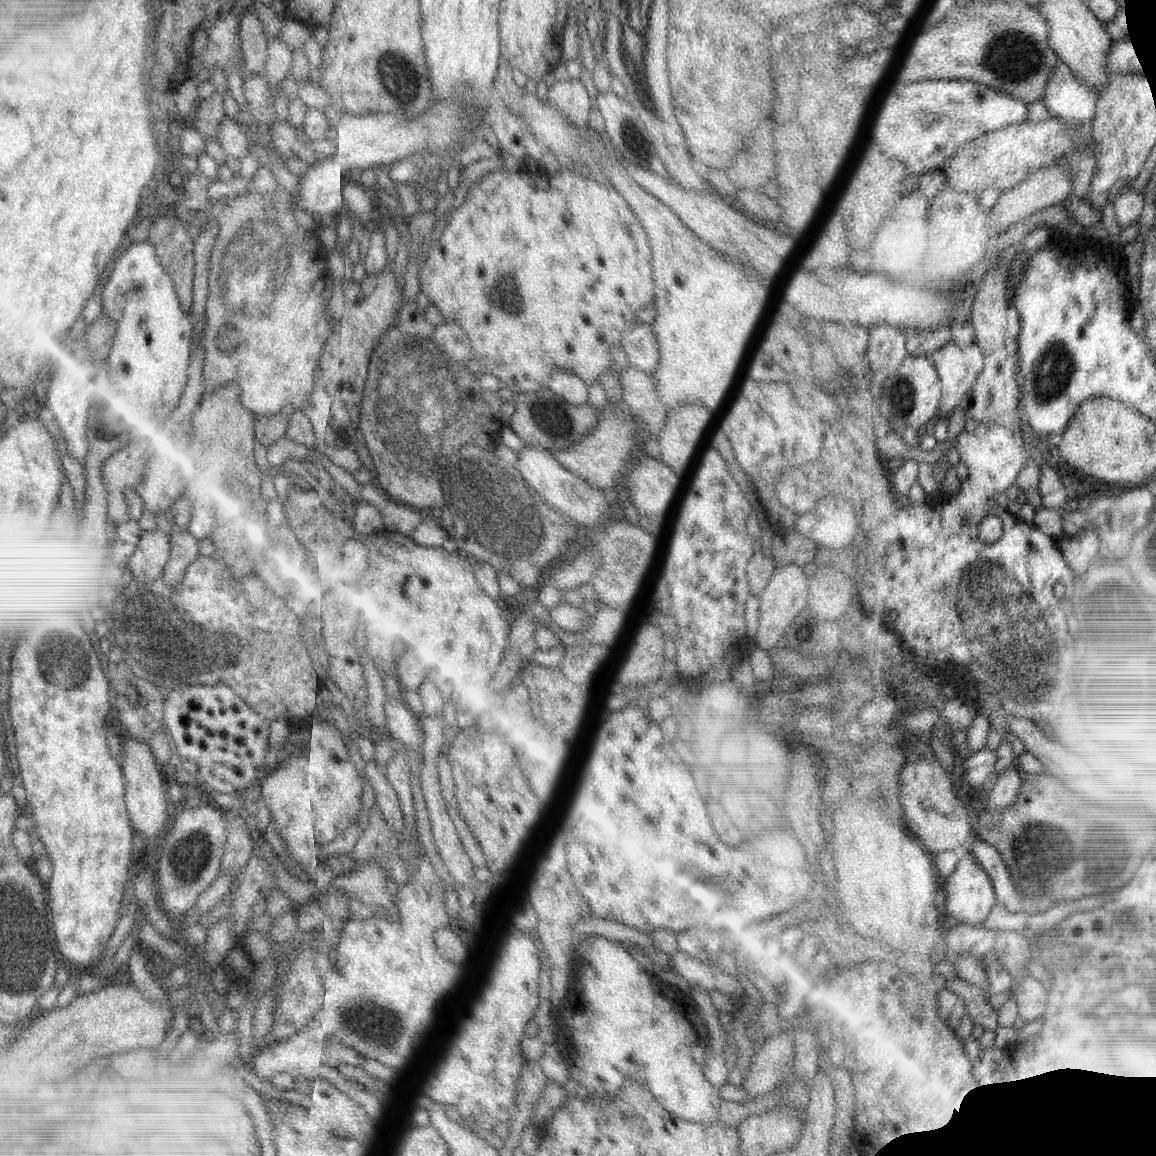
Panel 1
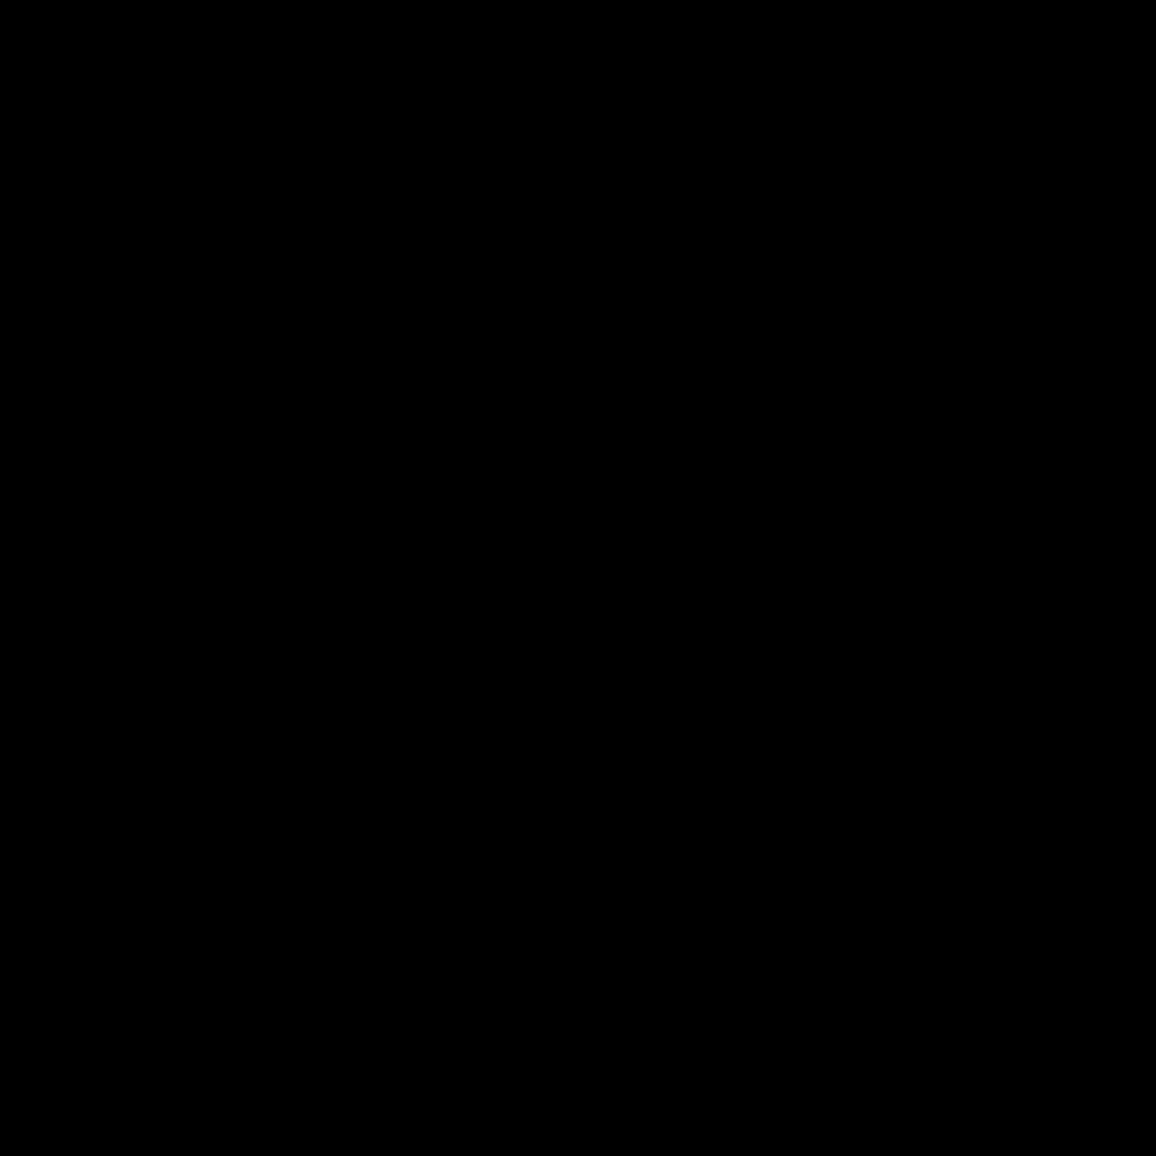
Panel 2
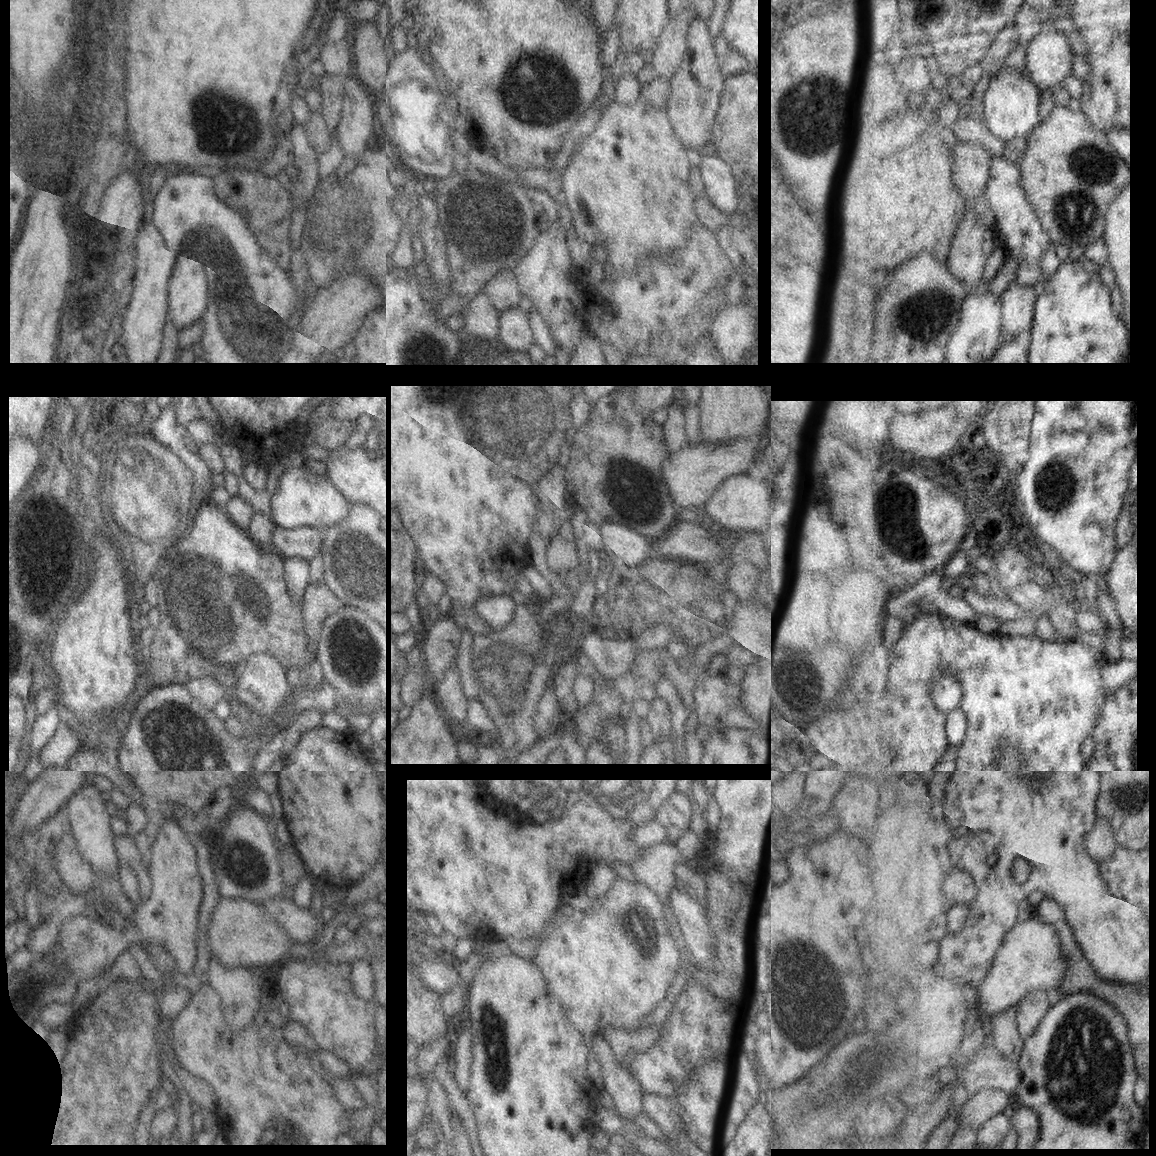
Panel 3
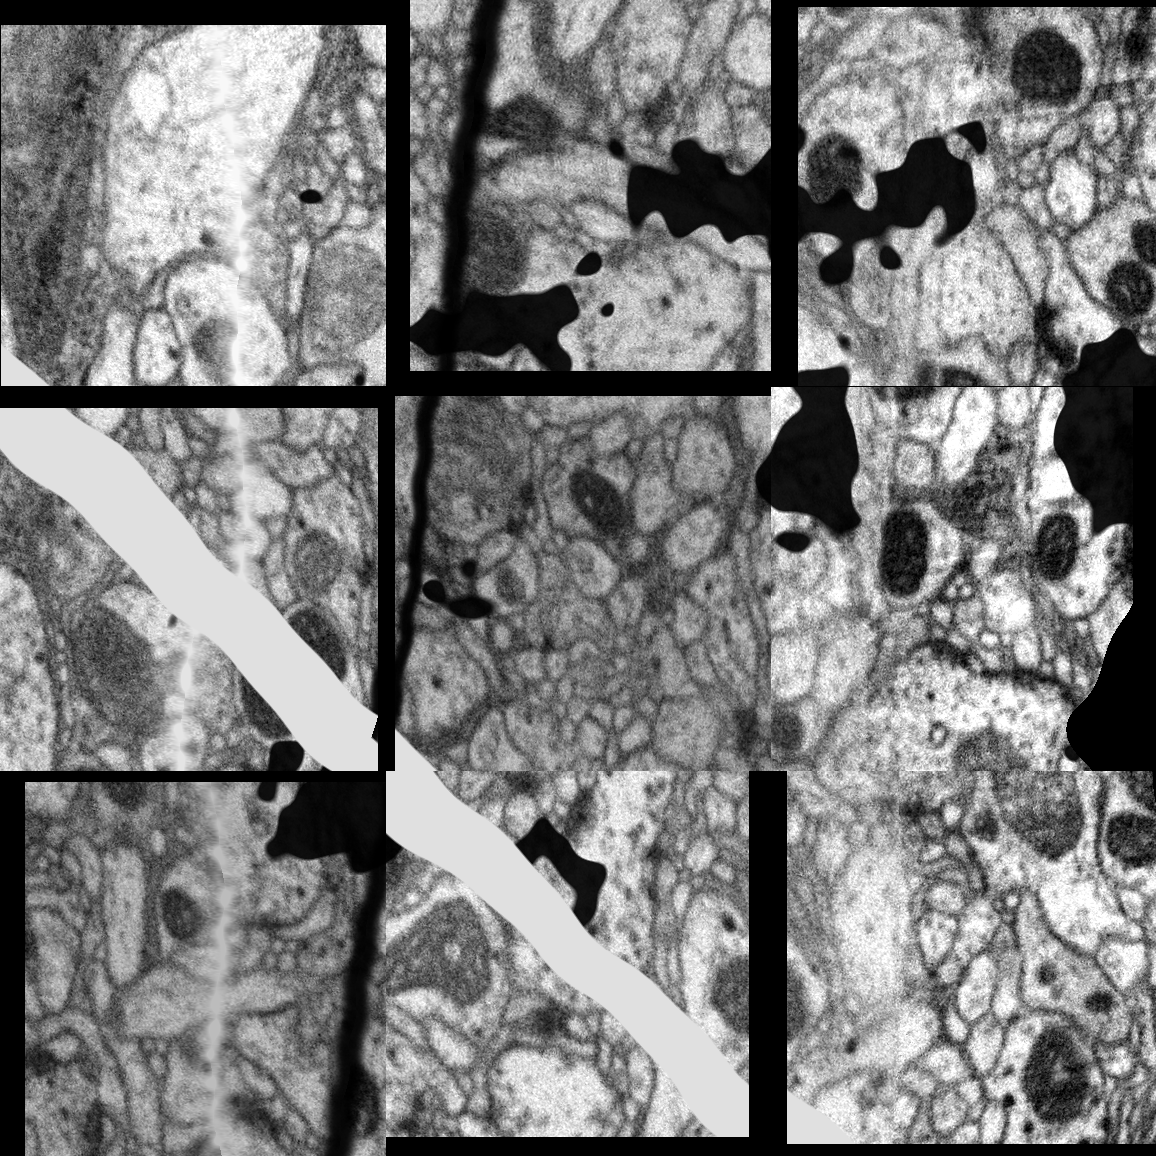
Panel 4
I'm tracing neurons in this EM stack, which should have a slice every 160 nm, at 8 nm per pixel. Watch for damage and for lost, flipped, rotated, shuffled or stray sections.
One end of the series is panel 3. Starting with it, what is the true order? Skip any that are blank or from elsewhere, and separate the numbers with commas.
3, 4, 1

